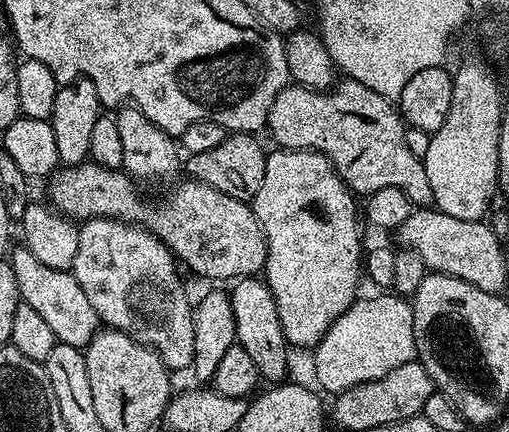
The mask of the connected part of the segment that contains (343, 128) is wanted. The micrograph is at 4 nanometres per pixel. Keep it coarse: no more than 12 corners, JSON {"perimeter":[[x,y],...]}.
{"perimeter":[[288,85],[266,127],[327,155],[351,192],[434,198],[391,100]]}

